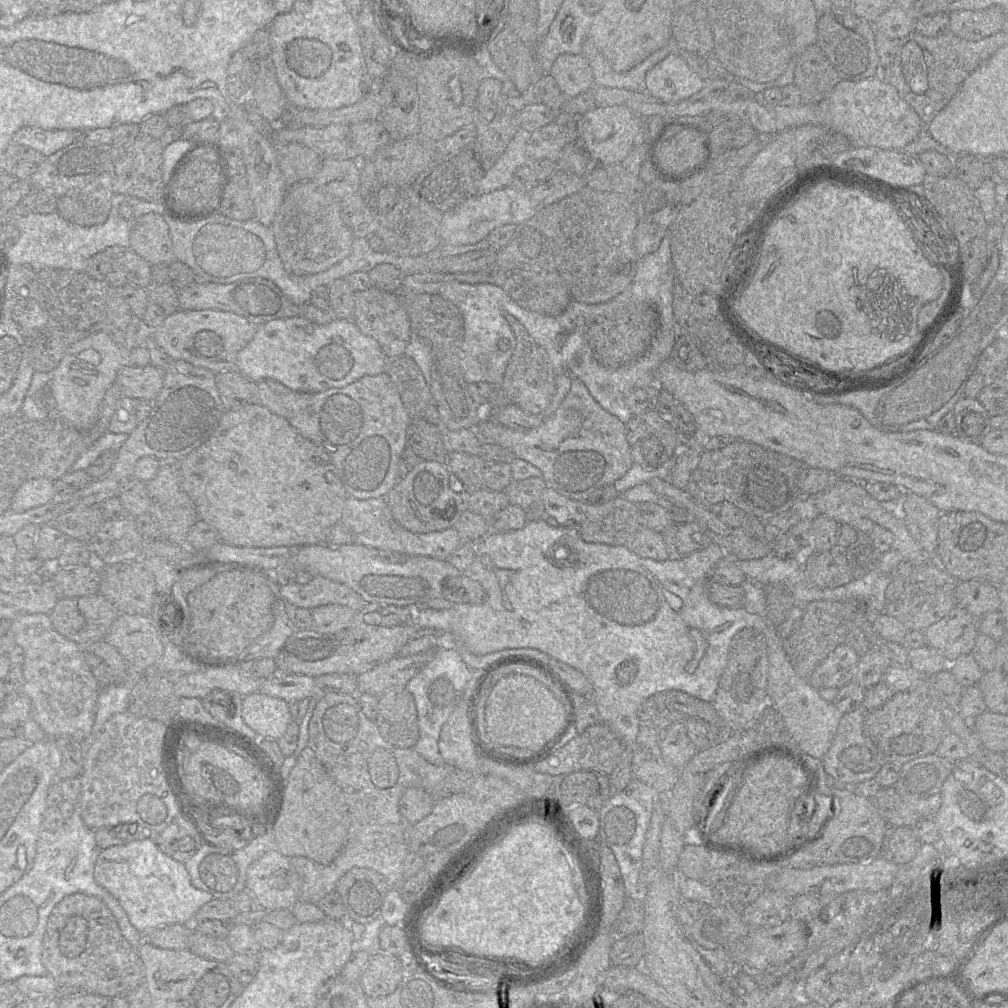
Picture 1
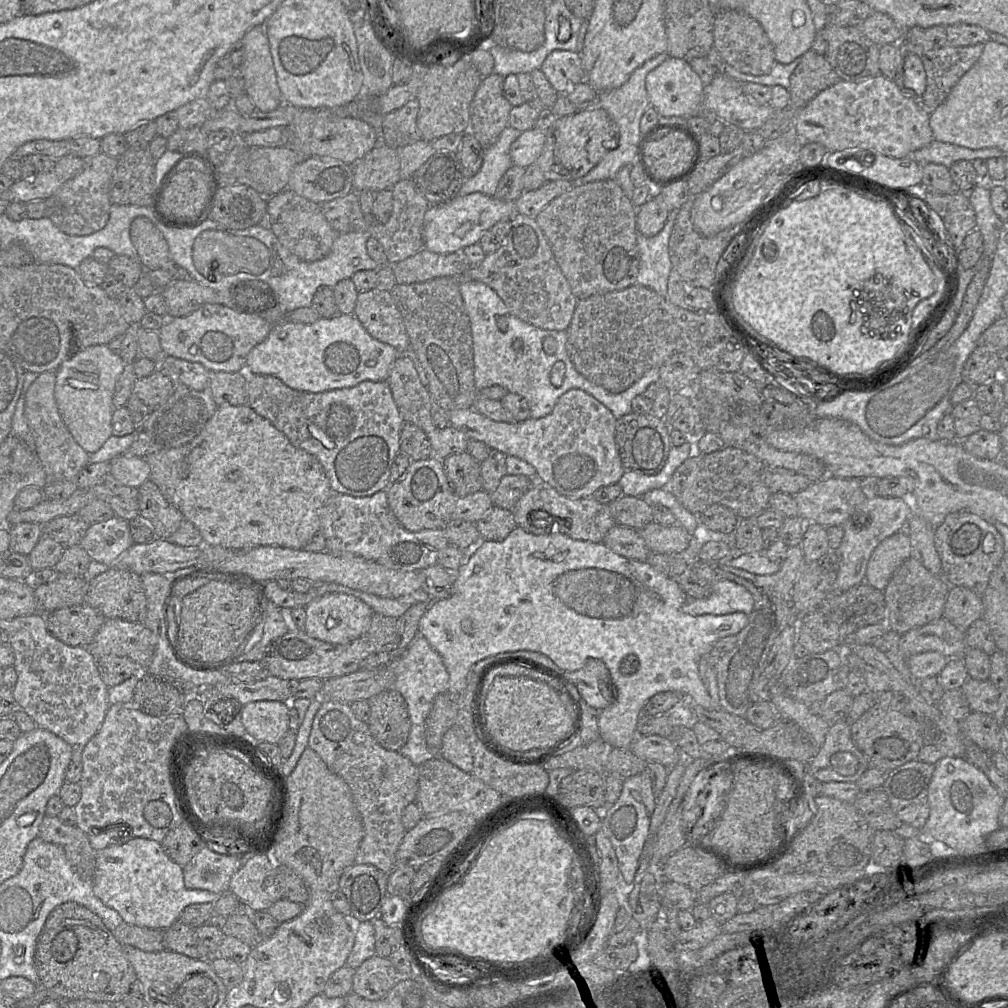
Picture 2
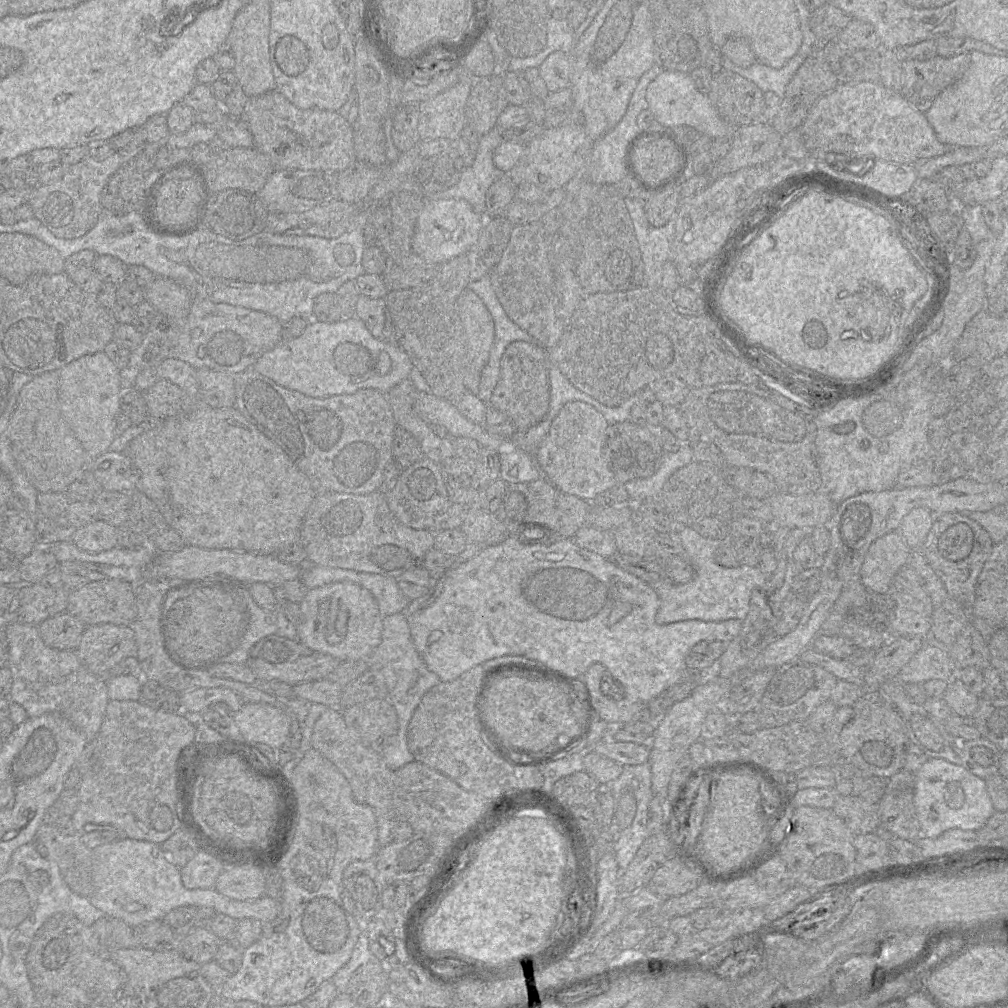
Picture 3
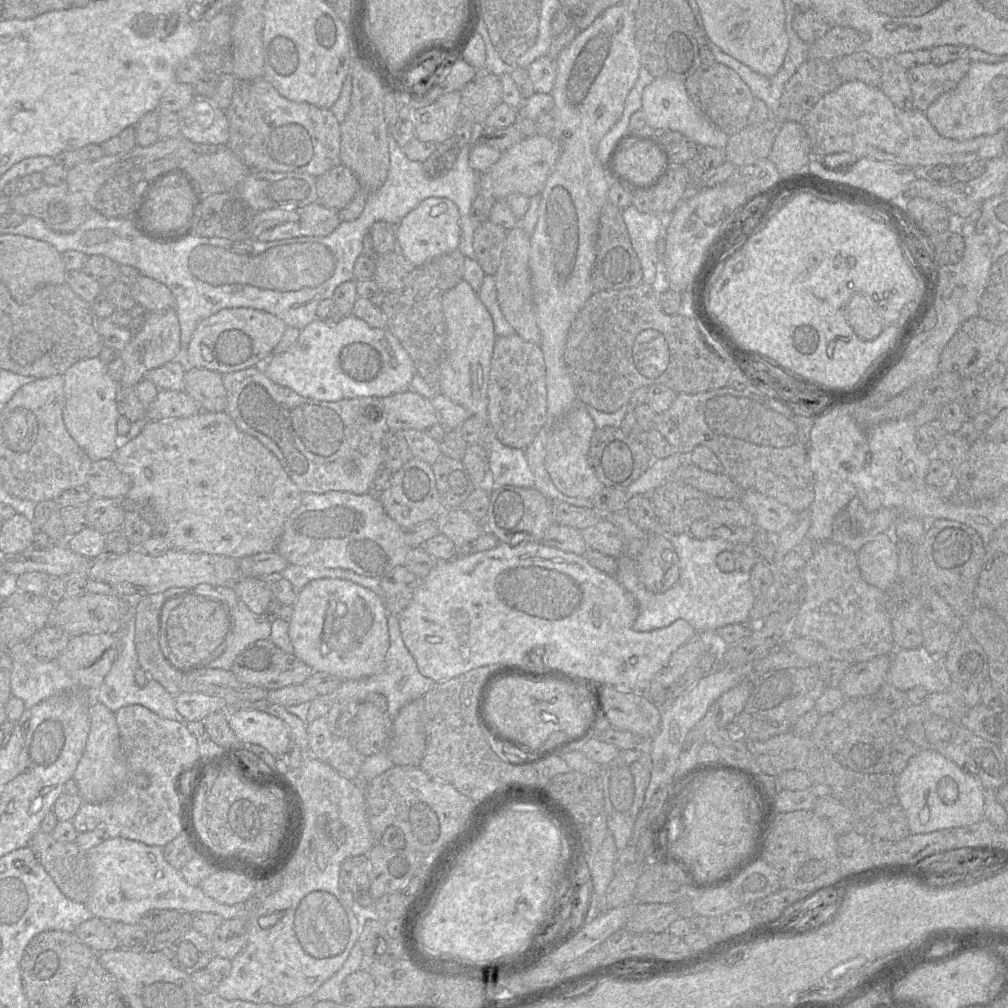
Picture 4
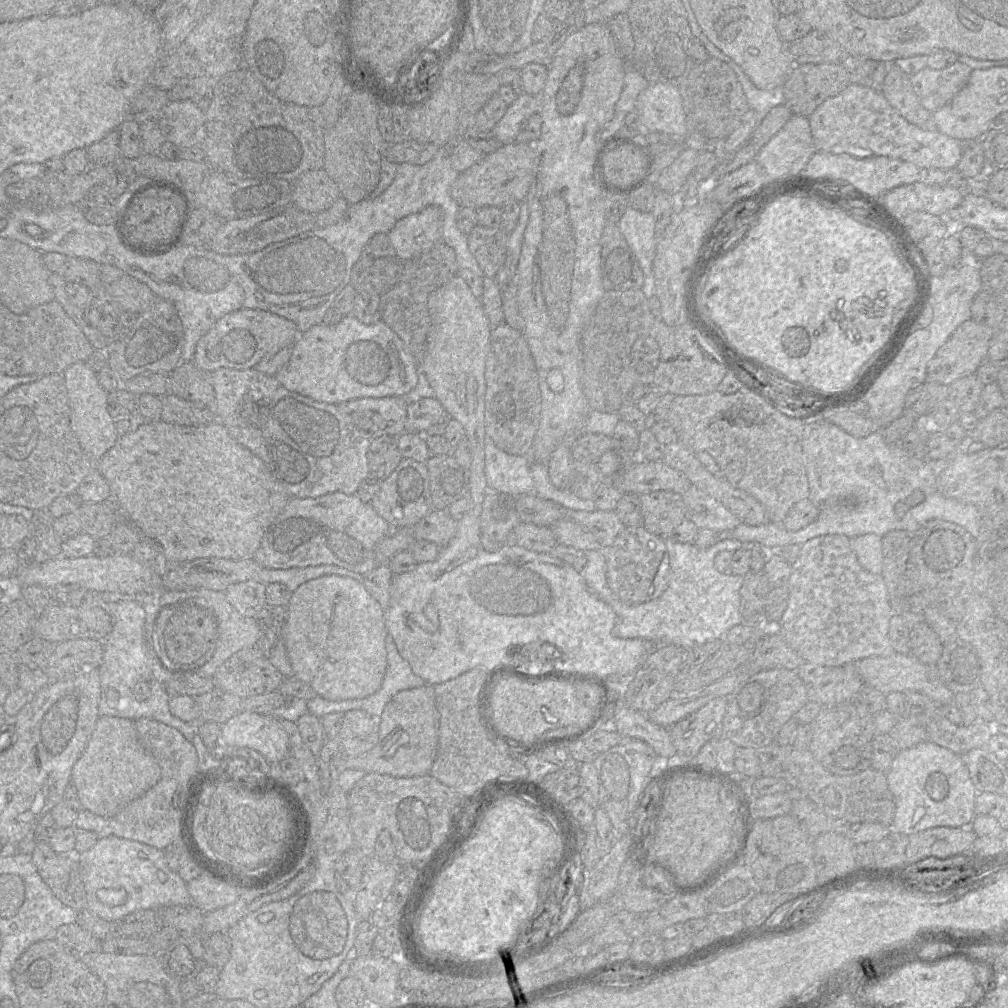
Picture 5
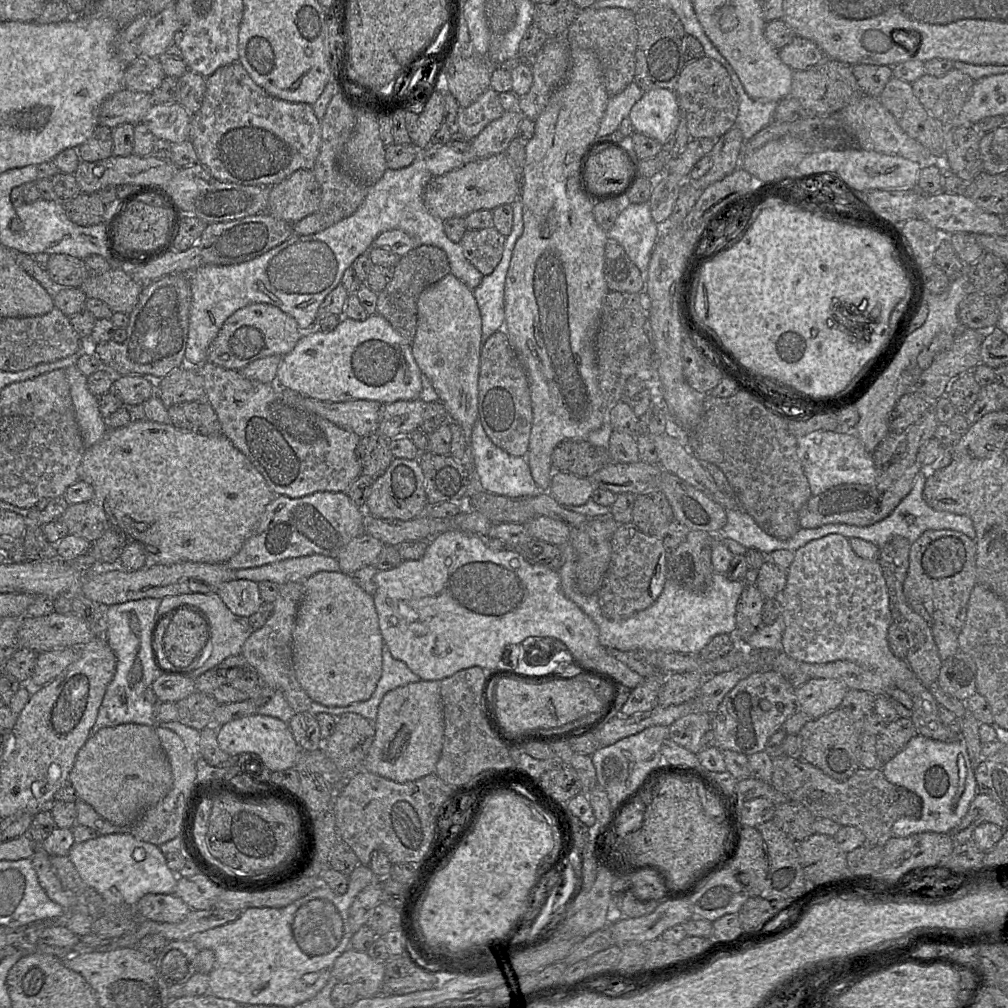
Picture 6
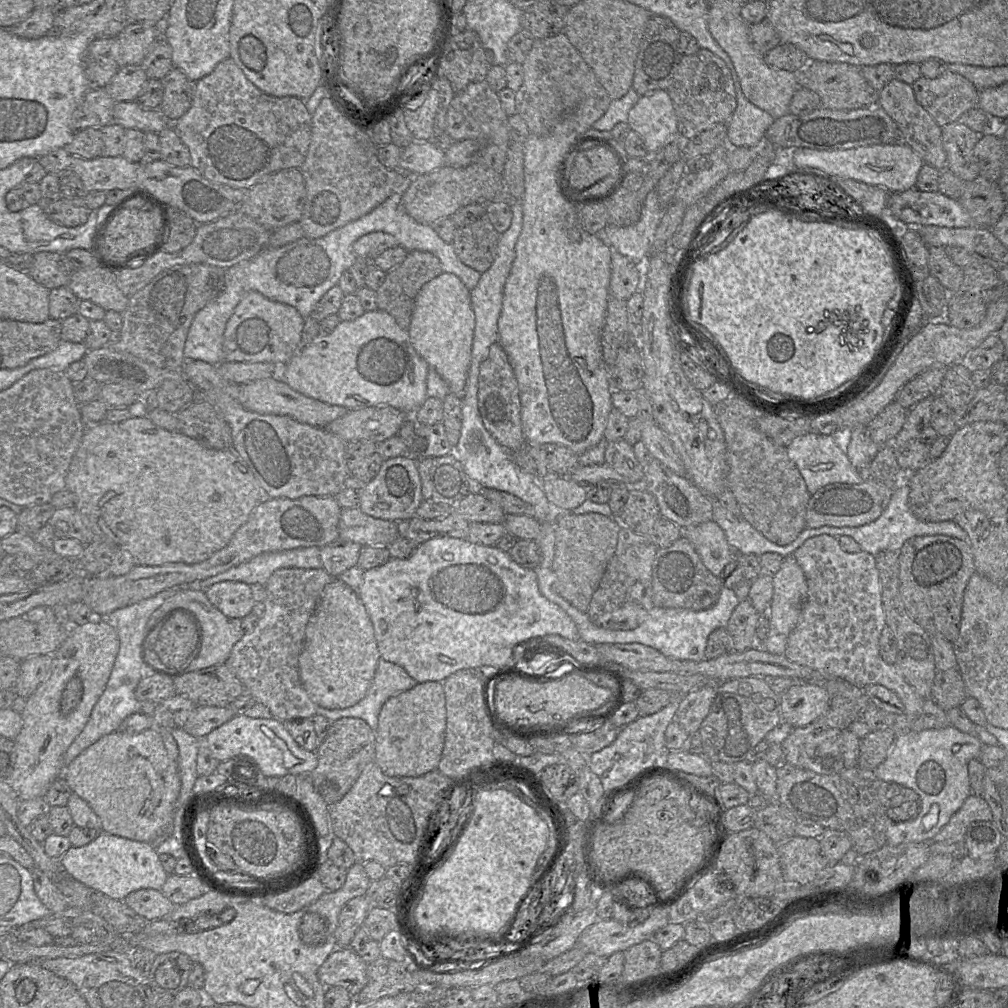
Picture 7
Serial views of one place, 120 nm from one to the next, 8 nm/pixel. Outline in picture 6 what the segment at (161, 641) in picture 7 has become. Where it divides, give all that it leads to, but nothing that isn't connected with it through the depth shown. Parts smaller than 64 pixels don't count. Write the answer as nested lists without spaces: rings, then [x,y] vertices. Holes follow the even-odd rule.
[[[181,609],[171,619],[155,622],[152,647],[157,655],[159,644],[163,644],[169,662],[177,669],[185,669],[200,661],[209,639],[205,616],[196,609]]]

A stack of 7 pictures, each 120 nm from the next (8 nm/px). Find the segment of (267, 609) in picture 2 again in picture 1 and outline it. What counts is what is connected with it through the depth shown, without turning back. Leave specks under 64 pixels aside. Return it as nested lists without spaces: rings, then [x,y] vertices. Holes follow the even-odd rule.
[[[281,598],[274,603],[274,622],[262,636],[253,640],[244,653],[248,661],[260,658],[275,658],[284,643],[295,631],[294,622],[285,611],[285,601]]]

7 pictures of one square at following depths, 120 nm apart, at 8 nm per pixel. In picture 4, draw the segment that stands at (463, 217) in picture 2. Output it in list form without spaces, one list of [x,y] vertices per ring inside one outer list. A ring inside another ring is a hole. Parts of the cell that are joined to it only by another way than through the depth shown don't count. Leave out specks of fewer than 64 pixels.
[[[429,197],[420,202],[395,226],[397,249],[416,266],[433,258],[457,250],[460,243],[460,213],[457,205],[448,198]]]

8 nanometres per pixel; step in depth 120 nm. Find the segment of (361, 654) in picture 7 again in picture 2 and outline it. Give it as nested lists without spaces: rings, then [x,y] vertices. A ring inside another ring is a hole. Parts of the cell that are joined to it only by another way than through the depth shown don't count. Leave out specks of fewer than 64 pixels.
[[[329,593],[305,606],[306,620],[303,630],[308,636],[333,644],[346,644],[364,634],[370,627],[373,609],[362,600],[343,593]]]

